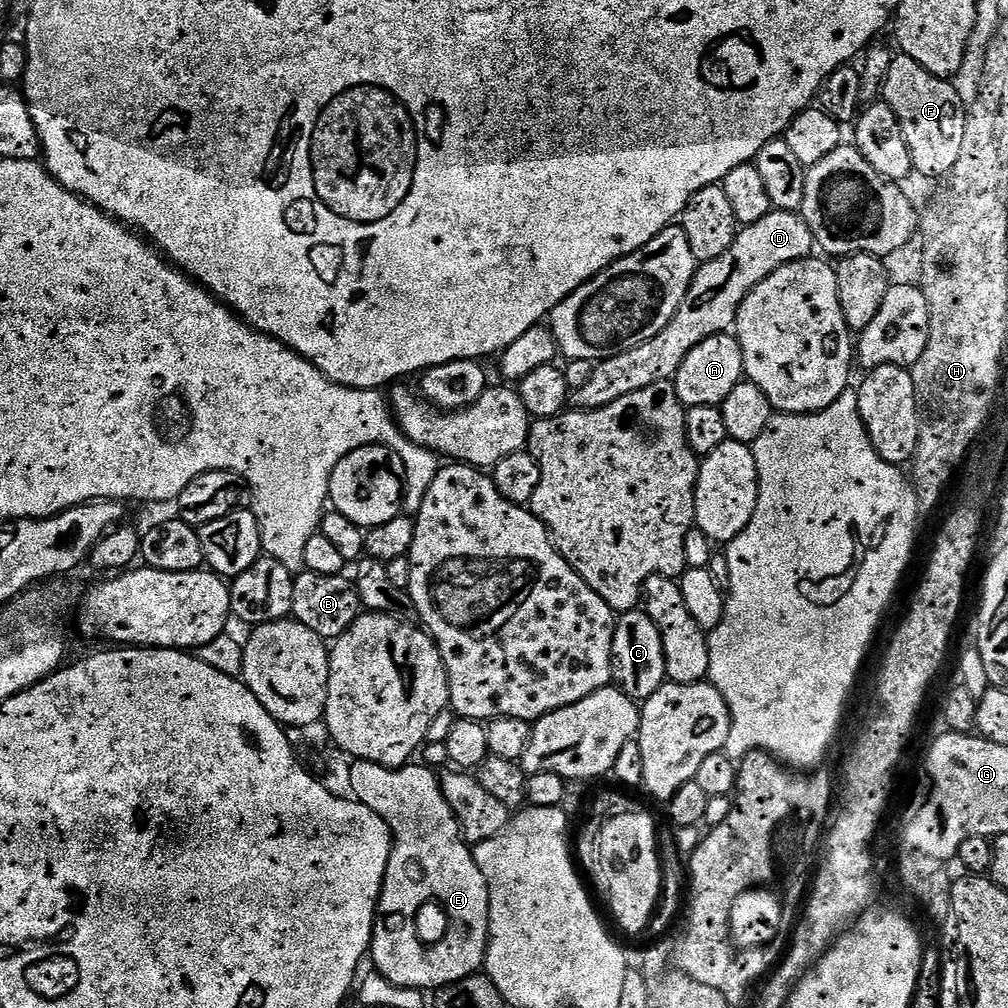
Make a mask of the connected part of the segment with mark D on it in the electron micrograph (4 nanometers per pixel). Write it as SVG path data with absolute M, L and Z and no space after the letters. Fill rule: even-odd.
M774 210L758 222L743 225L737 231L734 242L730 246L730 250L726 250L726 254L713 260L705 260L697 267L696 277L692 280L692 285L682 306L678 306L674 318L670 318L669 324L676 324L676 364L682 366L686 354L690 354L690 350L694 350L694 346L701 344L706 338L717 336L720 332L728 332L735 325L736 315L742 302L761 282L770 278L770 274L774 274L782 266L792 264L796 260L809 259L813 252L812 231L800 212Z

